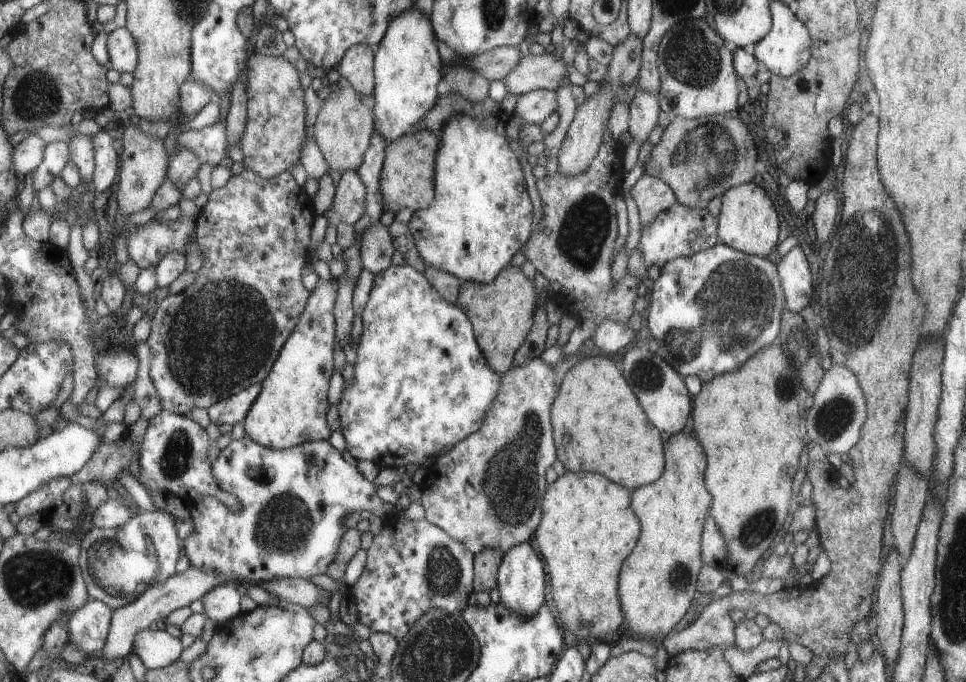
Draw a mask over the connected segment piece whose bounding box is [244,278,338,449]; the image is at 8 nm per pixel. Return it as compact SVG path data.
M335 278L320 280L310 290L311 296L300 312L297 324L268 376L261 381L261 392L244 420L245 434L261 446L270 449L288 449L292 446L329 438L325 424L327 384L333 374L333 315L338 292Z

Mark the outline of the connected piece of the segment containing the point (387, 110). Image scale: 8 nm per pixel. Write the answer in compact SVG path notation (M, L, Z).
M417 8L405 9L393 17L375 48L373 114L376 116L377 133L391 142L405 133L415 132L419 120L436 104L435 98L439 94L435 84L441 78L441 60L429 20Z

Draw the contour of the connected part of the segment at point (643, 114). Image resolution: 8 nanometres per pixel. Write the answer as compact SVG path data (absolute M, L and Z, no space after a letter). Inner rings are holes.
M637 90L629 105L629 126L627 132L632 140L637 140L645 145L646 134L657 124L660 108L658 105L658 93L648 93Z

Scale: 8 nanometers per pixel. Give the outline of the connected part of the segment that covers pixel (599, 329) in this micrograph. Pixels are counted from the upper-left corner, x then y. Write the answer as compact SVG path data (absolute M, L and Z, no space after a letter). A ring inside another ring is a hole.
M604 320L596 326L591 340L604 354L613 354L625 348L635 333L627 323Z

